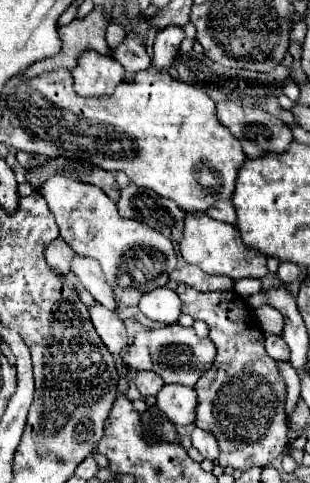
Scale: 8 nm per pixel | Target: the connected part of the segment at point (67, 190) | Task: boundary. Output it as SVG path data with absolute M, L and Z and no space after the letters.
M56 175L40 187L40 193L48 199L48 207L60 227L60 237L78 255L100 261L102 271L116 293L118 309L138 305L144 293L168 283L168 275L176 269L172 241L136 219L120 217L116 203L100 187Z

